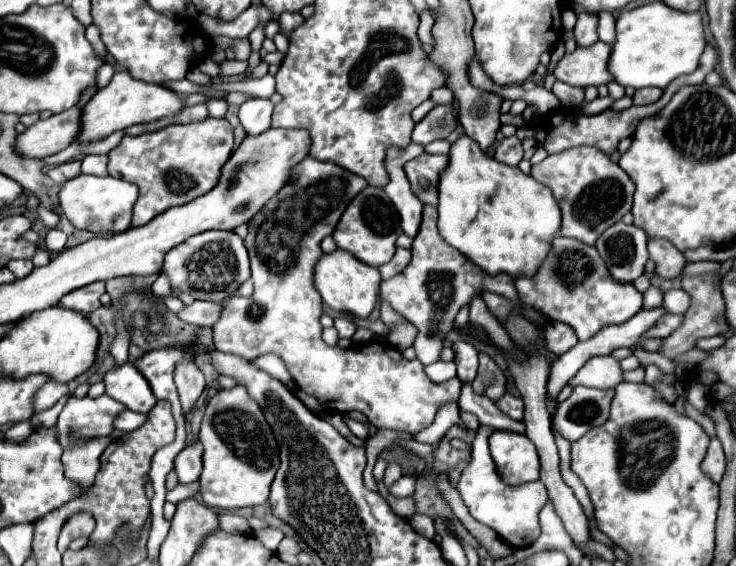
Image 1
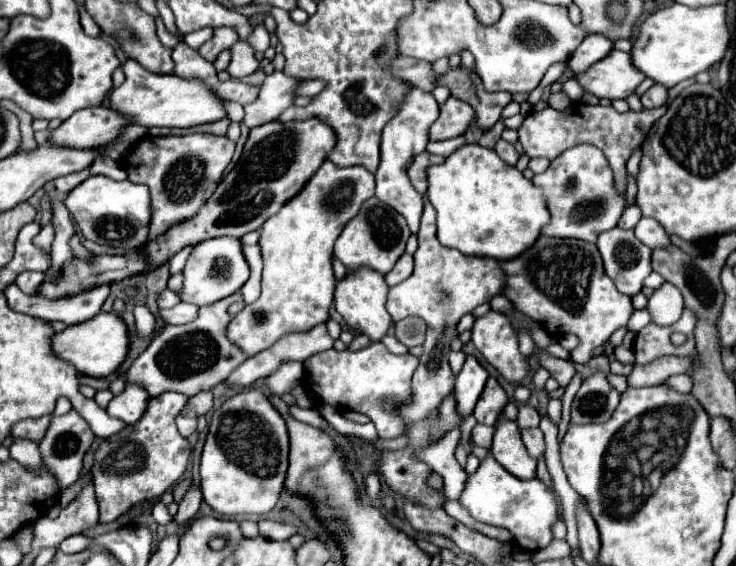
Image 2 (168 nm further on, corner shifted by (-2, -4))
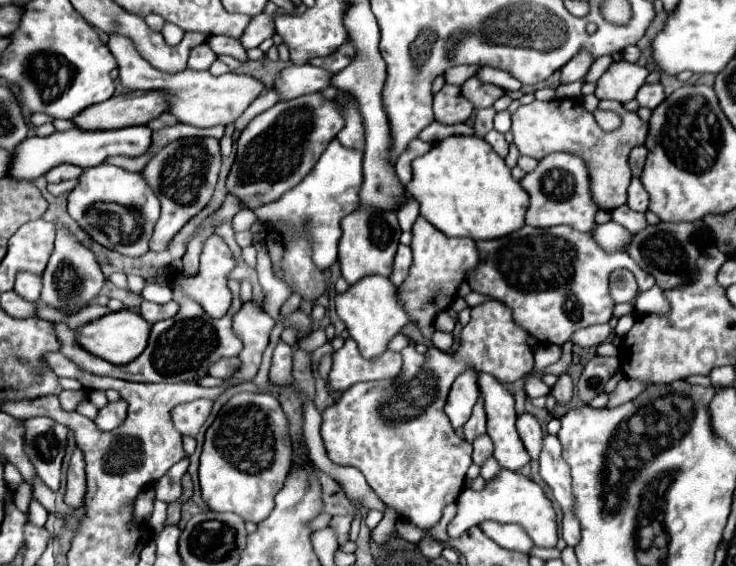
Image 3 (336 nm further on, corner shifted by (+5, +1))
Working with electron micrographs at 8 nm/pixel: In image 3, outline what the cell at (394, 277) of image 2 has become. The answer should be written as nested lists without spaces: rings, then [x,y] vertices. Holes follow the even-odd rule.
[[[399,245],[399,249],[397,249],[397,255],[395,255],[395,263],[393,263],[393,273],[391,273],[391,283],[395,283],[395,285],[401,285],[403,281],[405,281],[405,277],[407,277],[407,271],[409,271],[409,267],[411,267],[411,247],[407,247],[407,245]]]

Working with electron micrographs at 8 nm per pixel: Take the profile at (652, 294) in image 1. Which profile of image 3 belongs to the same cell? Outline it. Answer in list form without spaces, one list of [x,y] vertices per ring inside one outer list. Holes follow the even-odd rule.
[[[623,315],[623,317],[619,317],[619,323],[615,327],[615,335],[619,335],[619,337],[627,335],[627,331],[633,327],[633,323],[635,323],[635,315]]]

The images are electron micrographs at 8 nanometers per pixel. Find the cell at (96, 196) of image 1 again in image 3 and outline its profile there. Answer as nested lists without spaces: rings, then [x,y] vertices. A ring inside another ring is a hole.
[[[103,163],[83,171],[79,183],[69,193],[67,211],[99,245],[129,257],[139,257],[149,251],[149,237],[159,219],[159,199],[141,173],[129,173]]]

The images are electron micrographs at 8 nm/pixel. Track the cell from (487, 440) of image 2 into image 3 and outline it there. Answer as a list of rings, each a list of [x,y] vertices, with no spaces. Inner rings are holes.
[[[479,435],[479,439],[475,439],[475,443],[473,443],[473,463],[481,465],[491,453],[493,453],[491,439],[487,435]]]

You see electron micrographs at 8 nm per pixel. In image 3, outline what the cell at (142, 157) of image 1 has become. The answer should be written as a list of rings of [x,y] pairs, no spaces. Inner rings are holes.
[[[185,137],[171,141],[159,149],[151,161],[143,167],[141,175],[147,179],[147,185],[155,191],[161,201],[161,217],[151,235],[151,249],[161,251],[173,239],[173,235],[195,217],[209,201],[217,183],[221,169],[221,151],[215,137]]]

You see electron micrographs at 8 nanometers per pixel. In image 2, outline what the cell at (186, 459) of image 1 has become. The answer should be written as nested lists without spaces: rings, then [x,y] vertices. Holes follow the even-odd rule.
[[[192,486],[188,490],[188,494],[184,496],[184,500],[180,502],[180,508],[178,508],[178,514],[174,516],[174,522],[178,526],[186,526],[190,520],[194,520],[198,508],[200,508],[200,502],[202,502],[202,494],[200,494],[200,488],[198,486]]]

